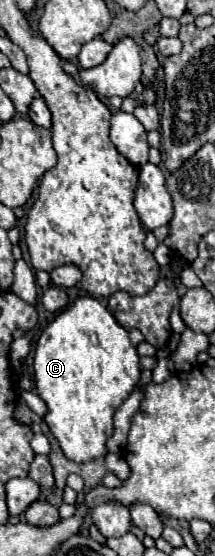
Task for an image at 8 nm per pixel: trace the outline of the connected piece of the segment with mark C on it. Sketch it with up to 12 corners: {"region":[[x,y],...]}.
{"region":[[80,296],[38,340],[44,420],[74,462],[106,454],[138,352]]}

